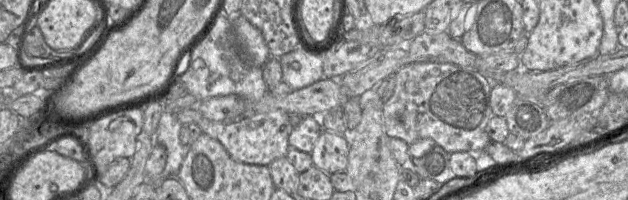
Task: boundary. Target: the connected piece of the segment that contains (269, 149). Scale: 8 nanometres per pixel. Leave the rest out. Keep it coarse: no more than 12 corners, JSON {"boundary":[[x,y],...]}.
{"boundary":[[198,108],[176,117],[197,124],[240,163],[286,157],[293,126],[282,110],[211,121]]}

